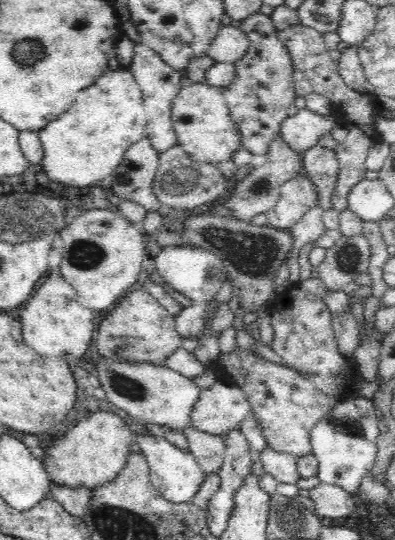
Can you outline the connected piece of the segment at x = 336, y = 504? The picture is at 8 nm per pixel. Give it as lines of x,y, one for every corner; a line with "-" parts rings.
320,483
316,488
310,490
309,498
315,503
315,514
325,522
330,519
345,519
356,508
354,495
331,484

